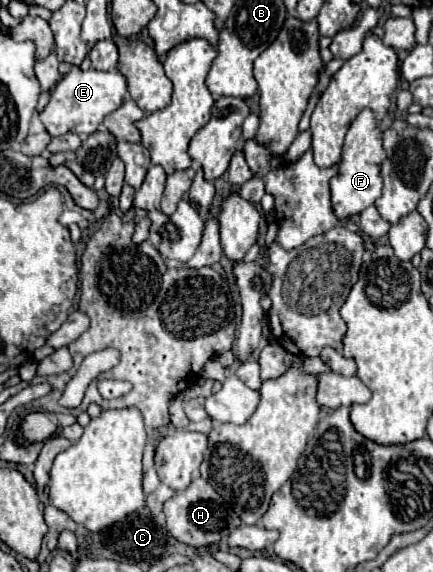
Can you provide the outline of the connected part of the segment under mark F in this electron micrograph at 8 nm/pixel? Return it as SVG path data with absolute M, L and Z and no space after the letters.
M365 108L349 126L343 144L343 156L339 162L339 172L331 178L331 200L333 210L339 218L359 214L381 196L383 190L381 164L383 164L383 128L379 126L375 114L369 108Z

